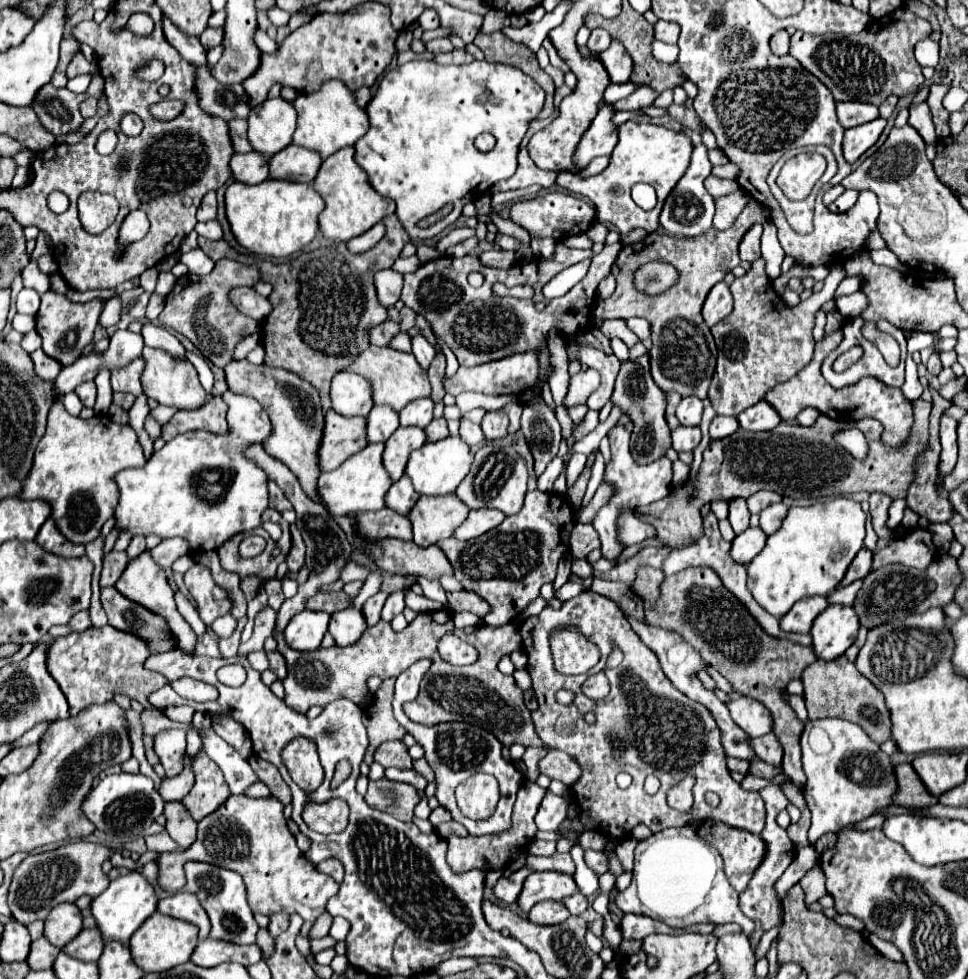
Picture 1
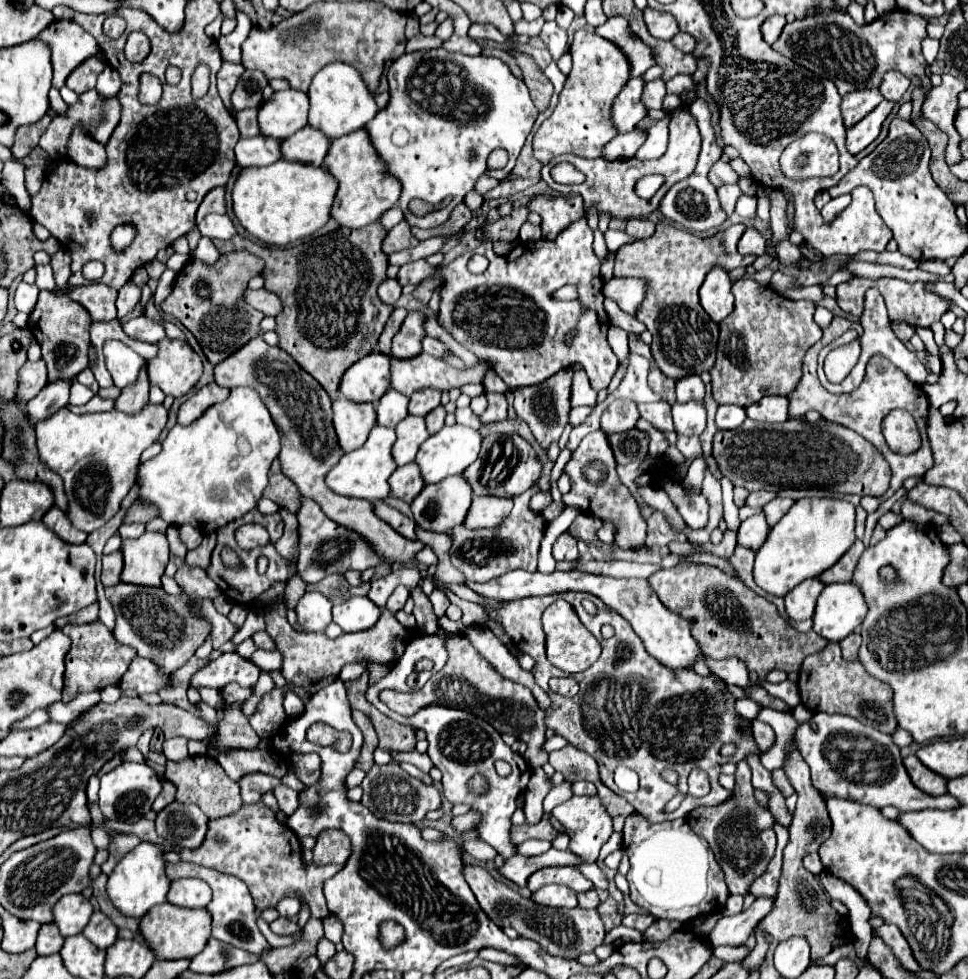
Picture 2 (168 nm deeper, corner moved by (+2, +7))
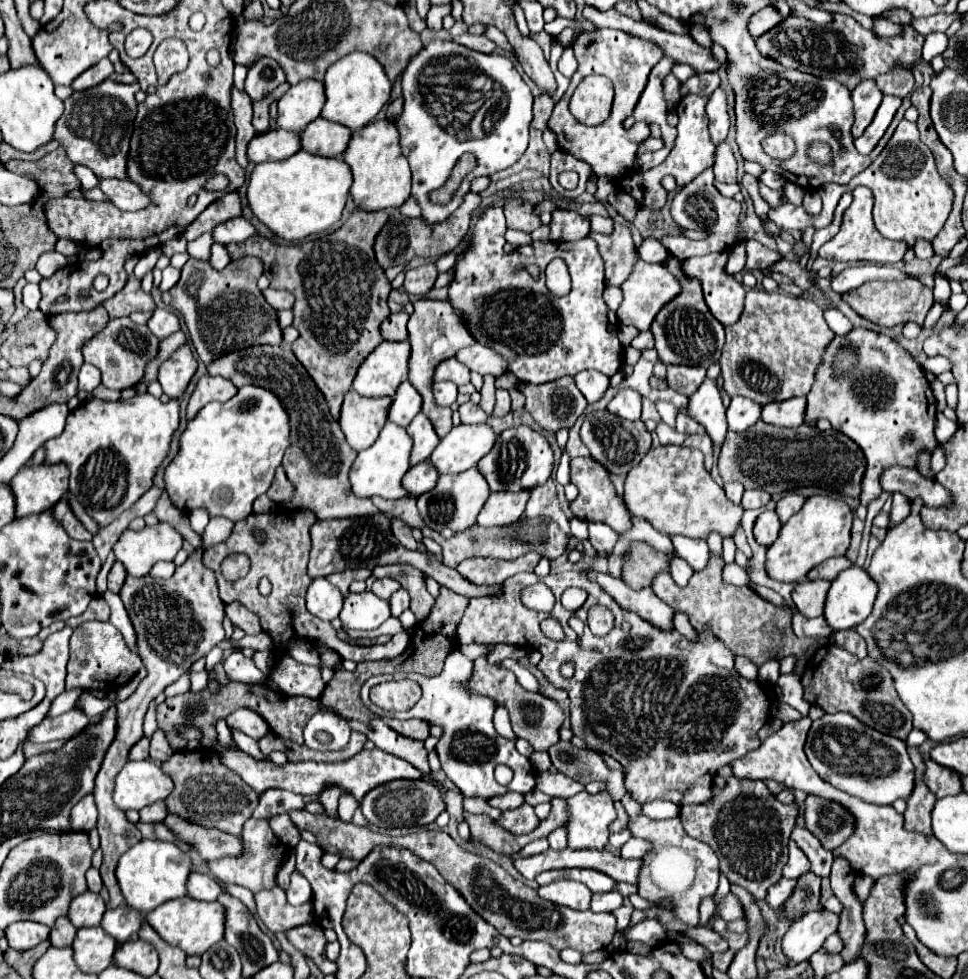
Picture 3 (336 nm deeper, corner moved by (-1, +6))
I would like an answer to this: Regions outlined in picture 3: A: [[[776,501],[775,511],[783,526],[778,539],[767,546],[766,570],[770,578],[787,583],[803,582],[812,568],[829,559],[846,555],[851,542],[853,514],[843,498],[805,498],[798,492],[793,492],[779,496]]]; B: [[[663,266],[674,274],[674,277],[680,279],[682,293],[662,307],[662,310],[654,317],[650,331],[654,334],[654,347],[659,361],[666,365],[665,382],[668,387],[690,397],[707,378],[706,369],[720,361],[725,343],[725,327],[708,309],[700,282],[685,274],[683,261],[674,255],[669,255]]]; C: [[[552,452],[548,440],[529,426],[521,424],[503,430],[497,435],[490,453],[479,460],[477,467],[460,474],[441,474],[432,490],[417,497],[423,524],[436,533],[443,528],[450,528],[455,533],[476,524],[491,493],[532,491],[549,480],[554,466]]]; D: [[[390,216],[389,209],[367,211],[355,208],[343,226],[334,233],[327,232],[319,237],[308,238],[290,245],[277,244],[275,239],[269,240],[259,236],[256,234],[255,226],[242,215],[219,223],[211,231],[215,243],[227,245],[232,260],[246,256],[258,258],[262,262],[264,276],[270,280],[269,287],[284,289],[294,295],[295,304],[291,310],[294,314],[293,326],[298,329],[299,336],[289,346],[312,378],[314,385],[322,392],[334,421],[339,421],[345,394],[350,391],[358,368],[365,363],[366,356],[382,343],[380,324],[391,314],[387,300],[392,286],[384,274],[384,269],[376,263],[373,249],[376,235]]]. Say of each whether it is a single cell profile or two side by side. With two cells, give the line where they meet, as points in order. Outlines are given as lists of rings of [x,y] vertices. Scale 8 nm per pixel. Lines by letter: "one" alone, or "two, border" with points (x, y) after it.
A: two, border (807, 499), (799, 510), (783, 524)
B: two, border (666, 365), (672, 363), (706, 368)
C: two, border (477, 466), (485, 479), (491, 492)
D: two, border (255, 234), (242, 241), (230, 242), (227, 245)

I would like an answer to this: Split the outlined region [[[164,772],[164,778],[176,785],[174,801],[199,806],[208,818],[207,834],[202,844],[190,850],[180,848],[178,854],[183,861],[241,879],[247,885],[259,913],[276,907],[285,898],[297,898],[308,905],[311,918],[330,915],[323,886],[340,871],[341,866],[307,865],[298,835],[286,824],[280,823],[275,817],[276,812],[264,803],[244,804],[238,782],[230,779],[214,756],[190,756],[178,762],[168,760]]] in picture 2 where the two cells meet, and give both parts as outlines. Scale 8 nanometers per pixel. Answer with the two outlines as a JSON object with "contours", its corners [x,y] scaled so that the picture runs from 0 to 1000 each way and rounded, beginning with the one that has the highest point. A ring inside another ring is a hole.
{"contours":[[[[196,772],[184,778],[174,776],[169,789],[169,795],[182,802],[180,818],[206,823],[215,838],[241,831],[252,821],[246,799],[238,796],[221,772]]],[[[271,819],[250,821],[241,831],[215,838],[214,852],[209,862],[196,868],[186,866],[184,872],[189,879],[217,886],[249,898],[255,904],[268,933],[285,926],[294,917],[307,917],[318,924],[321,938],[337,938],[341,932],[334,905],[336,900],[351,890],[352,885],[317,884],[310,856],[295,842],[289,841],[284,832],[285,829]]]]}

